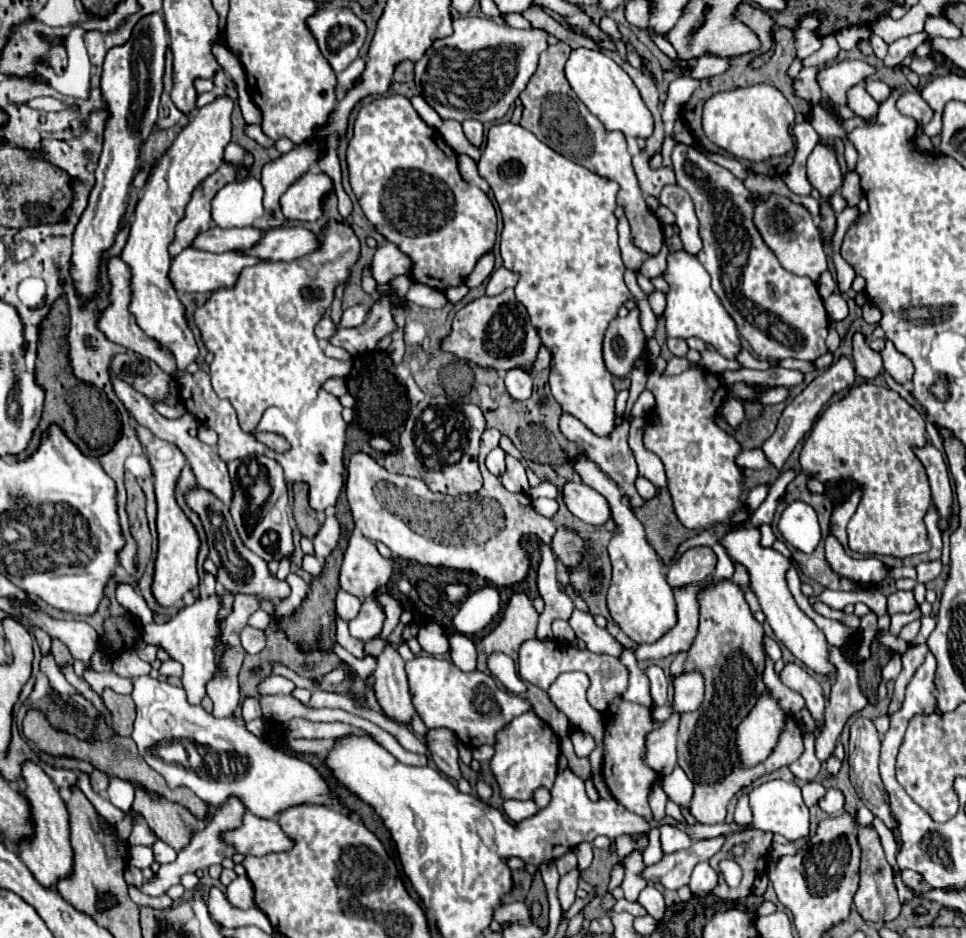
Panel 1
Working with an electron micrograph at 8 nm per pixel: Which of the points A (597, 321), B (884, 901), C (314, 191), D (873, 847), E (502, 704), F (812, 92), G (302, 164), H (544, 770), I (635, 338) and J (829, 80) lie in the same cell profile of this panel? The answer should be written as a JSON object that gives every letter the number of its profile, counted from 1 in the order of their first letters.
{"A":1,"B":2,"C":3,"D":2,"E":4,"F":5,"G":6,"H":7,"I":8,"J":9}

